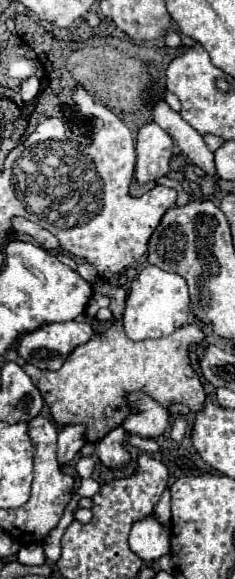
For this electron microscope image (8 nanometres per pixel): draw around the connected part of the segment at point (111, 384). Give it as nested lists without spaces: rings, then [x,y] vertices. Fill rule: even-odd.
[[[115,321],[109,331],[95,335],[85,345],[77,347],[59,371],[41,371],[33,365],[23,365],[23,371],[41,391],[55,423],[61,427],[85,423],[85,437],[89,443],[95,443],[125,421],[125,391],[145,391],[163,407],[169,407],[171,403],[185,403],[191,411],[201,411],[205,405],[205,391],[199,375],[191,367],[189,347],[193,343],[203,343],[203,339],[205,333],[199,325],[183,325],[165,339],[135,343],[125,335],[123,321]]]

